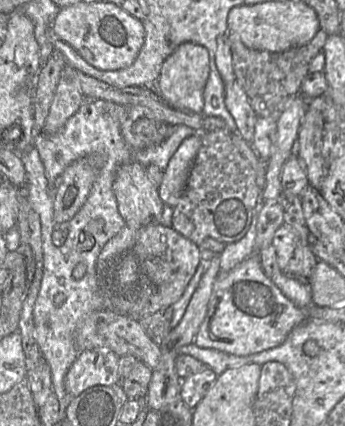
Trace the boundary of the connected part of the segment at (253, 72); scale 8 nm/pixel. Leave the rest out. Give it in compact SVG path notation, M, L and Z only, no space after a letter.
M320 29L306 45L282 52L270 52L248 48L237 33L229 33L236 81L246 92L257 116L279 120L288 103L300 94L302 81L309 73L310 63L323 50L328 37L329 35Z

